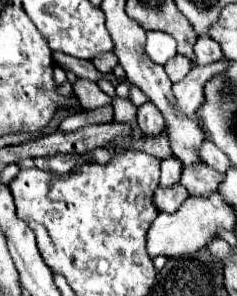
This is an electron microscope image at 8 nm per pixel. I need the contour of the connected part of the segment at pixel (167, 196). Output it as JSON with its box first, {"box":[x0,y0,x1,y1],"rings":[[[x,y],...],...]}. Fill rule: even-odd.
{"box":[154,183,188,211],"rings":[[[176,183],[172,187],[166,187],[166,189],[158,189],[156,195],[154,195],[154,205],[158,207],[158,211],[178,211],[178,207],[188,199],[188,189],[182,185],[182,183]]]}

